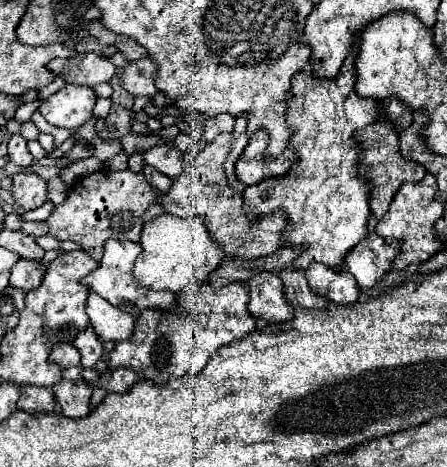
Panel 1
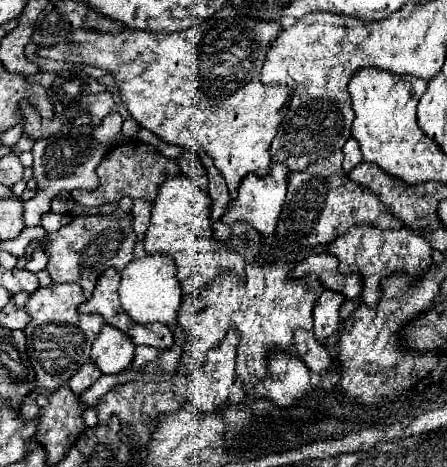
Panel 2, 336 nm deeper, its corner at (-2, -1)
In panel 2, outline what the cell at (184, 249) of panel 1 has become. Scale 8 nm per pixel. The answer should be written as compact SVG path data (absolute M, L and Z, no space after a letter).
M154 253L154 255L146 255L142 259L134 259L132 263L128 263L128 267L122 271L118 295L120 295L120 305L134 321L174 323L178 317L180 303L182 303L182 291L176 279L176 267L174 267L172 257Z

